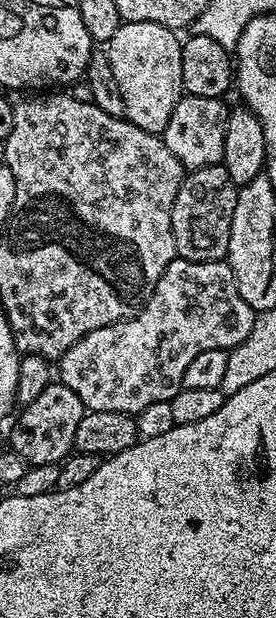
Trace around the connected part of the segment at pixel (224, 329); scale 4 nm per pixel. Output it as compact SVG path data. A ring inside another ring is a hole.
M172 260L167 270L163 270L163 278L159 278L151 298L137 315L130 320L120 320L111 326L99 326L99 330L91 330L91 334L79 338L71 350L61 355L60 383L75 390L75 394L79 394L79 402L83 402L88 411L139 413L153 402L169 401L181 389L187 365L198 354L203 354L203 350L232 350L242 344L247 334L251 334L254 315L253 308L243 302L235 274L225 260Z

